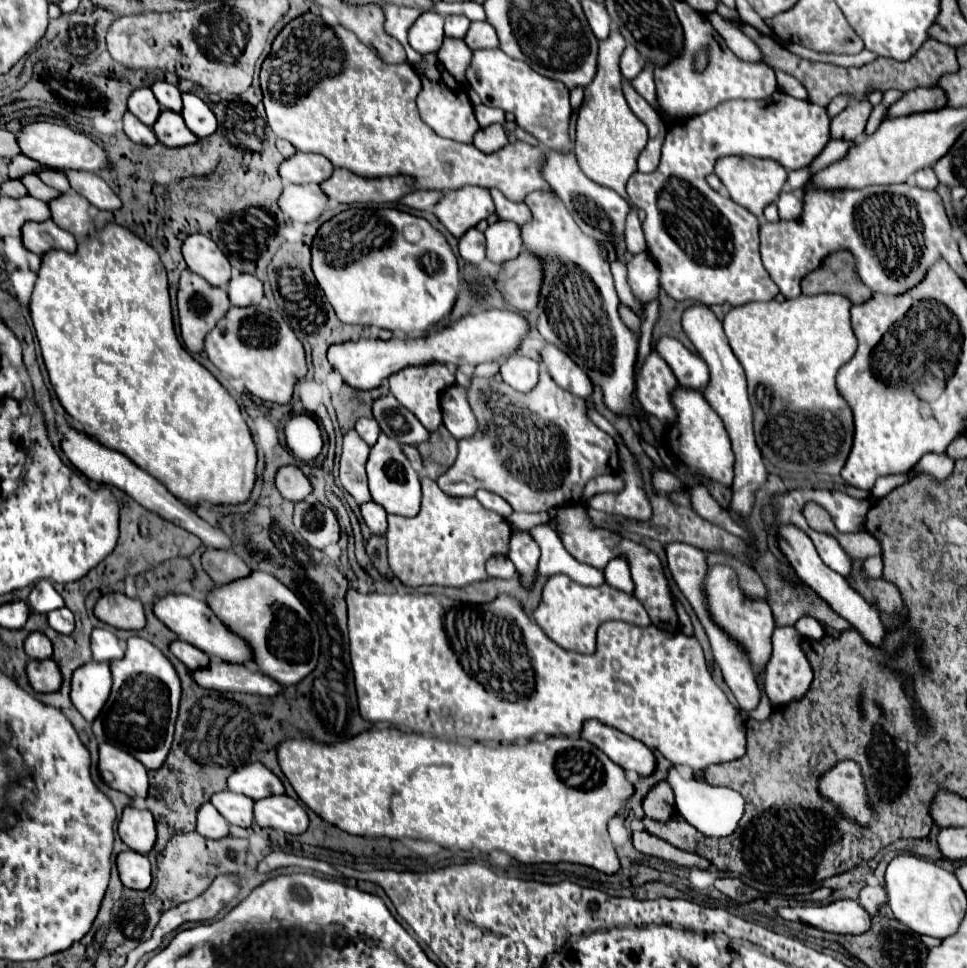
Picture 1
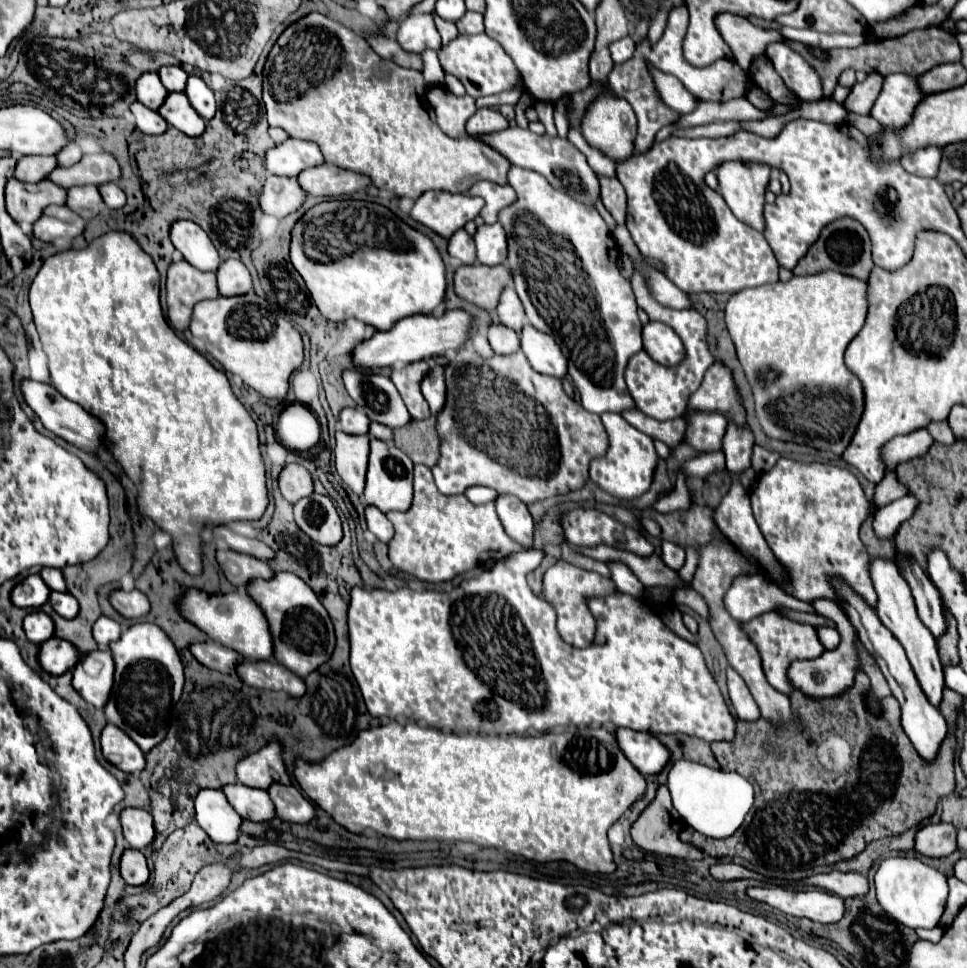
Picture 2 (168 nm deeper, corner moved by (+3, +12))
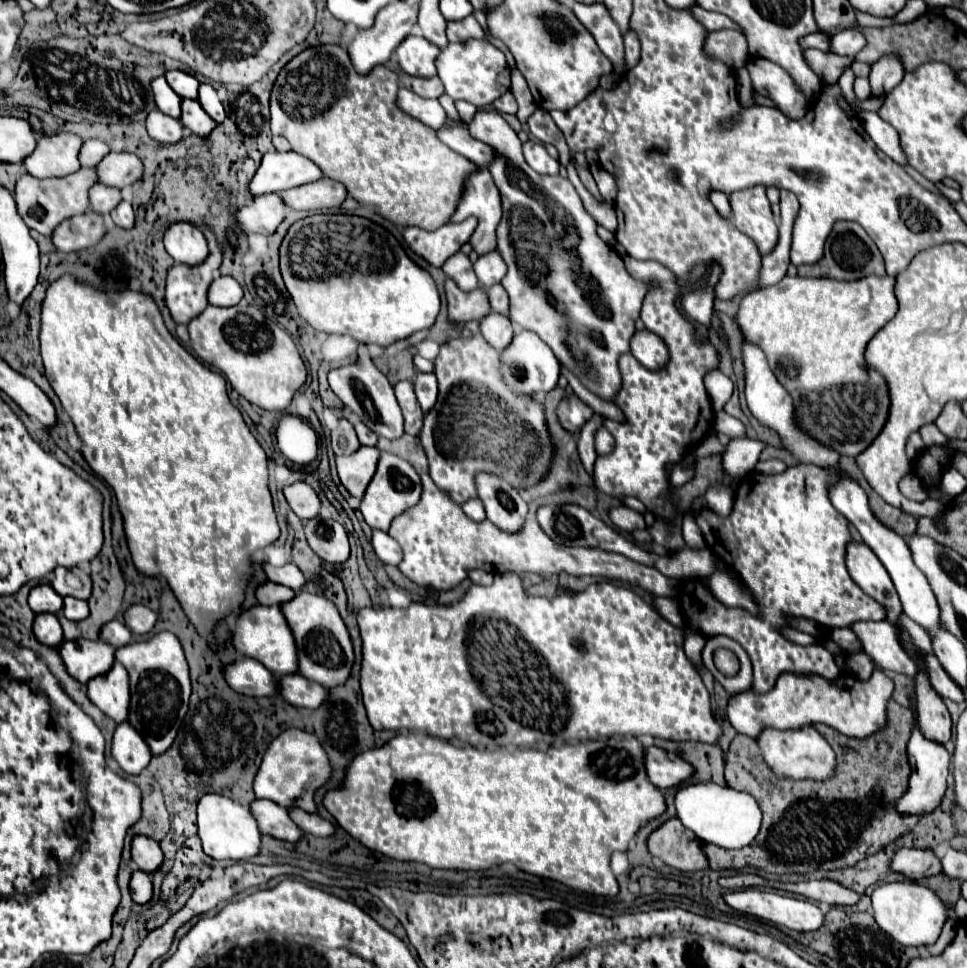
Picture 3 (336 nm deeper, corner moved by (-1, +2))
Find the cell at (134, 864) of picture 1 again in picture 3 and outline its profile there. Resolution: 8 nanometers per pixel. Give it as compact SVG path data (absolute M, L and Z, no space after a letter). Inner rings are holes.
M134 872L132 880L130 880L130 892L132 892L132 900L136 904L146 904L152 898L152 876L146 872Z

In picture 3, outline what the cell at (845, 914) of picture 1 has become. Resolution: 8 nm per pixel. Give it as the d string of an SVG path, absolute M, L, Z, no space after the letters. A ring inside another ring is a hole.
M750 888L750 890L740 890L740 892L726 892L722 898L736 912L756 916L756 918L772 922L776 926L786 926L786 928L796 930L796 932L818 930L822 926L822 922L824 922L824 912L816 904L812 904L808 900L798 900L796 896L786 896L786 894L770 892L770 890L754 890L754 888Z

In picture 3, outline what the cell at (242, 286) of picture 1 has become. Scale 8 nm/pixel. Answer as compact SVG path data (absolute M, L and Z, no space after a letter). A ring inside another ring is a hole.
M218 276L210 284L208 304L212 306L236 306L242 300L242 286L232 276Z

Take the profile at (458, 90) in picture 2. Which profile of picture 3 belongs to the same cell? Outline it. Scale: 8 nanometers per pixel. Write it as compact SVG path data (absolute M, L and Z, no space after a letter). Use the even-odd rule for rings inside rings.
M463 100L456 101L455 106L460 114L460 117L465 123L471 122L474 114L477 112L476 106Z

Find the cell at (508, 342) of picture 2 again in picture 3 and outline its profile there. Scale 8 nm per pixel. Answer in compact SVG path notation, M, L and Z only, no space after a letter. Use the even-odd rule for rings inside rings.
M490 312L486 318L480 320L480 332L490 346L494 346L496 350L504 350L514 336L514 326L510 318Z

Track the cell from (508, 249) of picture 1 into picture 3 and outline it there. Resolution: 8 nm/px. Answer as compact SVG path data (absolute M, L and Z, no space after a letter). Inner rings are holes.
M494 250L490 254L484 254L476 260L474 264L474 272L478 276L478 282L482 288L490 288L494 284L498 284L502 280L502 276L506 274L506 264L500 258L500 254Z

